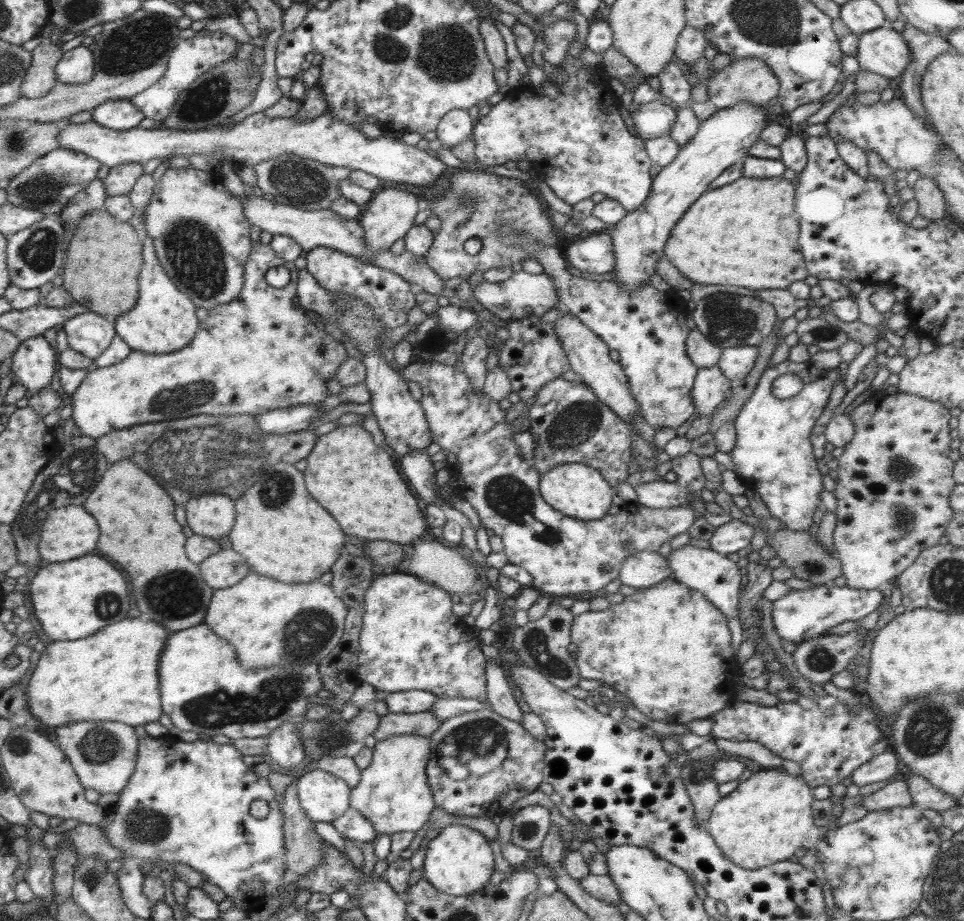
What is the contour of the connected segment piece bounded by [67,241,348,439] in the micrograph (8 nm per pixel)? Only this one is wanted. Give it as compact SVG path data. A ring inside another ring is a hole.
M260 241L252 247L248 261L245 264L243 276L243 289L240 294L228 304L222 304L209 310L209 317L204 321L199 322L199 328L192 343L176 352L168 354L148 354L132 350L131 353L124 359L104 368L98 367L95 371L88 372L86 378L80 383L76 392L67 398L71 398L73 421L76 422L77 428L86 436L98 439L101 436L106 436L113 430L131 427L138 424L146 424L151 422L168 421L170 418L183 419L192 415L250 415L257 417L260 413L276 410L279 408L295 407L296 405L319 405L323 400L330 395L326 388L326 380L332 380L335 377L336 371L340 364L348 358L346 348L340 342L336 341L328 334L326 330L318 330L315 324L310 320L305 313L305 309L300 304L294 304L292 298L297 296L297 280L299 270L295 266L295 262L284 260L277 256L270 245L261 243ZM284 266L291 273L290 285L277 289L266 283L266 273L270 268Z

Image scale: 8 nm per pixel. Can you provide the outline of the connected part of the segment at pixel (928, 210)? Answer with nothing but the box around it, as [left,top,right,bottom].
[913,176,947,222]

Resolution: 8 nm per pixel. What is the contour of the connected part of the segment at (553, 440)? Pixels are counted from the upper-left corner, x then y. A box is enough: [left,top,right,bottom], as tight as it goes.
[524,379,635,489]

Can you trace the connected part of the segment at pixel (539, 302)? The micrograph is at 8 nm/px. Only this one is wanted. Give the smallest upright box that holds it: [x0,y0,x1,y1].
[471,272,559,322]

